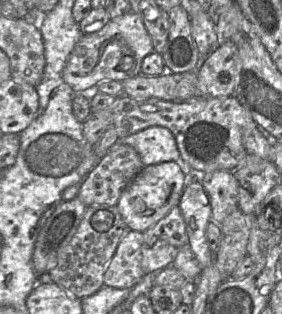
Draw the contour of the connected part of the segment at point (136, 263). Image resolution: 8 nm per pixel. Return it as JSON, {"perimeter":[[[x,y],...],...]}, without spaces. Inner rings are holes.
{"perimeter":[[[133,230],[123,236],[105,271],[104,286],[131,289],[142,280],[143,238],[143,232]]]}

